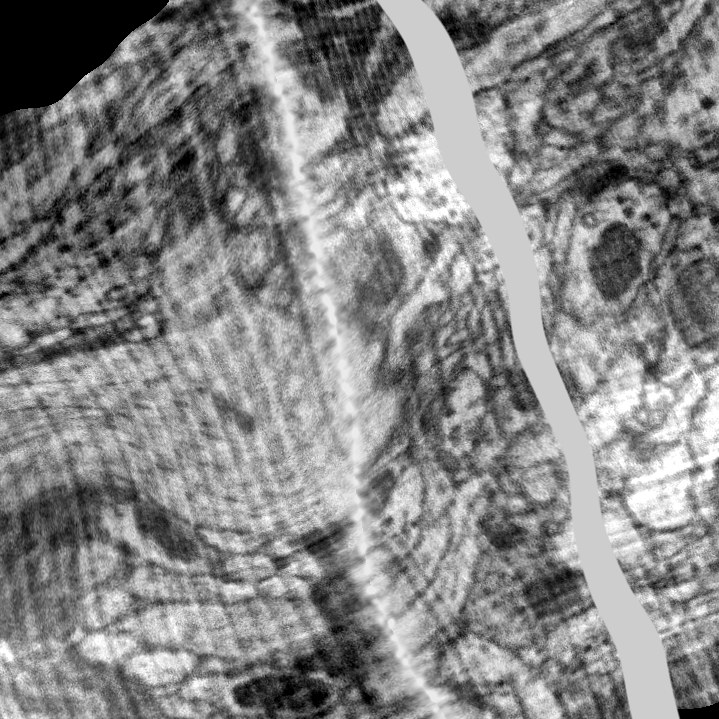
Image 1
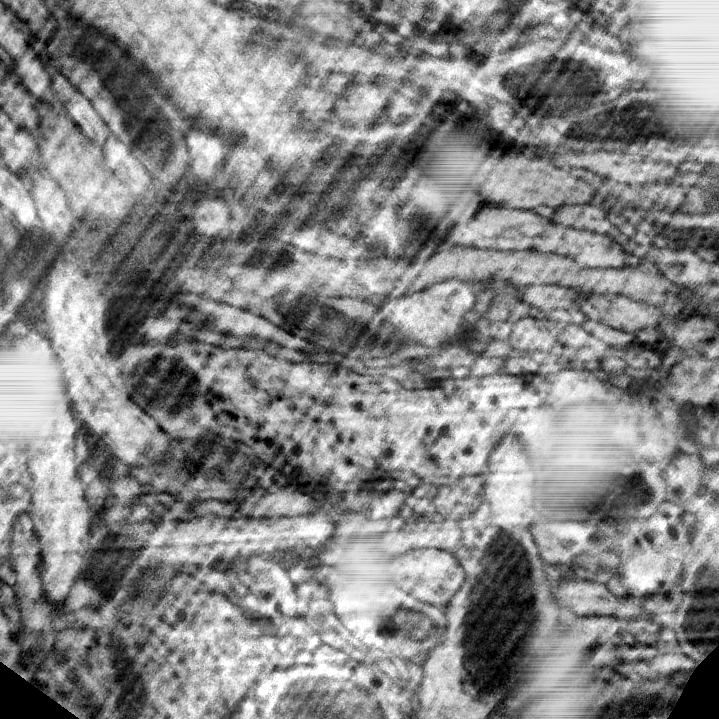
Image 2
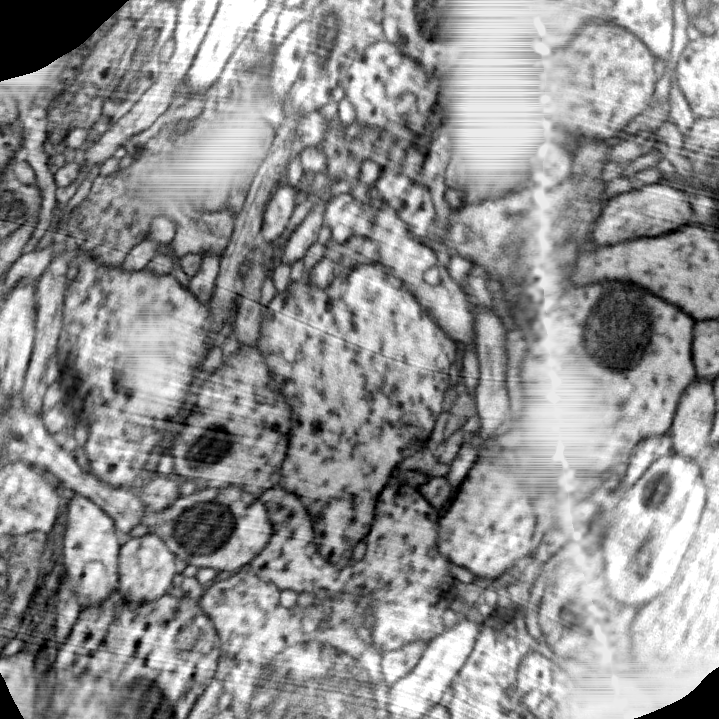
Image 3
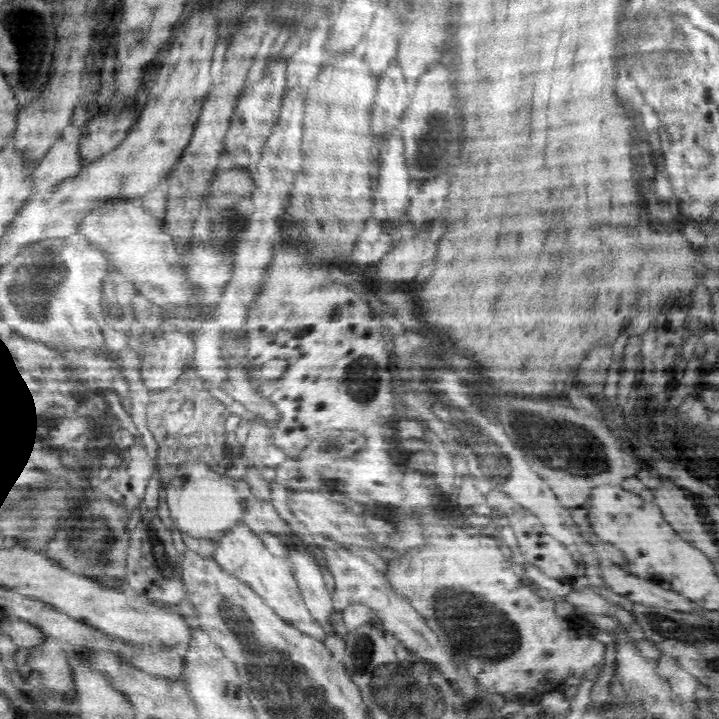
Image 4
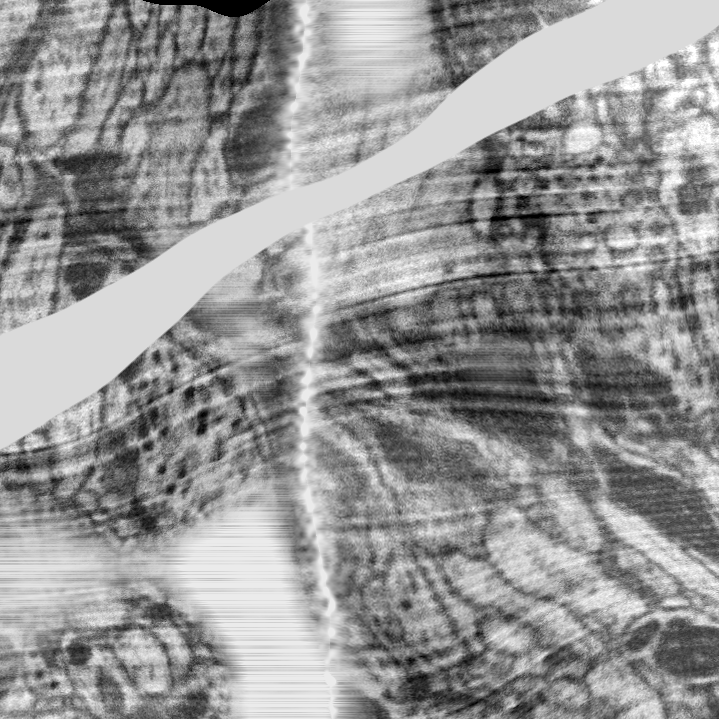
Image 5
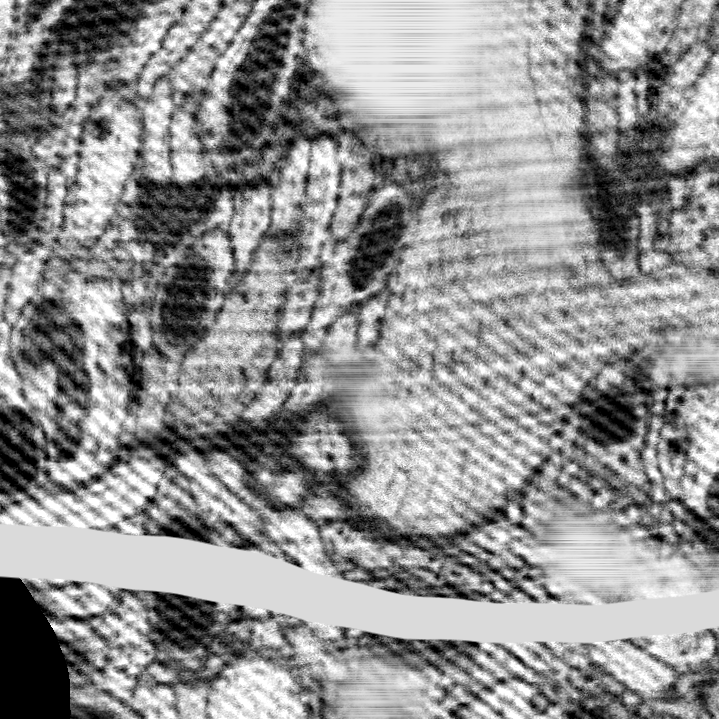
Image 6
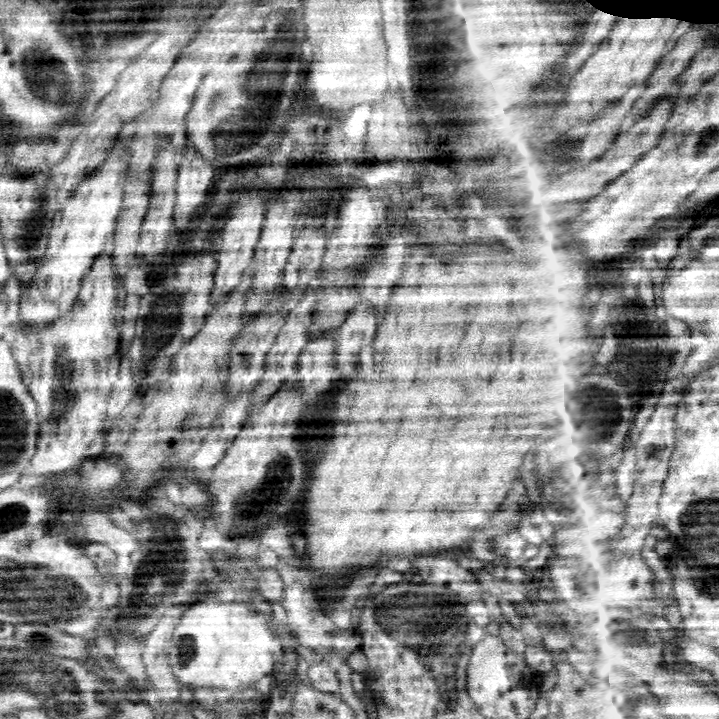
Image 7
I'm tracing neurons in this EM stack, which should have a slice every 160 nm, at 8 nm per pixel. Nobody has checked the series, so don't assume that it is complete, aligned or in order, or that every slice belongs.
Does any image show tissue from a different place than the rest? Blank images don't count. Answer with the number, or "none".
3

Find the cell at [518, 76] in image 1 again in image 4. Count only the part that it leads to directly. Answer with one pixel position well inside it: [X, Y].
[644, 592]

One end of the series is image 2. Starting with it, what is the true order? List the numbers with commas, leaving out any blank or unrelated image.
2, 5, 4, 1, 6, 7

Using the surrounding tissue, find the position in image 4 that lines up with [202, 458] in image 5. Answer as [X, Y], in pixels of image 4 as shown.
[319, 368]

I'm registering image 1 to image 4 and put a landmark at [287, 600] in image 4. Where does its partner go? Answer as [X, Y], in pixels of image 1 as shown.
[680, 463]

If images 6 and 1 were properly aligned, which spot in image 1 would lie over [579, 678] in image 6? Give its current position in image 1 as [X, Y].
[546, 199]

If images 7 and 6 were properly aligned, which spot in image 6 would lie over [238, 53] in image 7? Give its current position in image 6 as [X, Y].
[224, 64]

